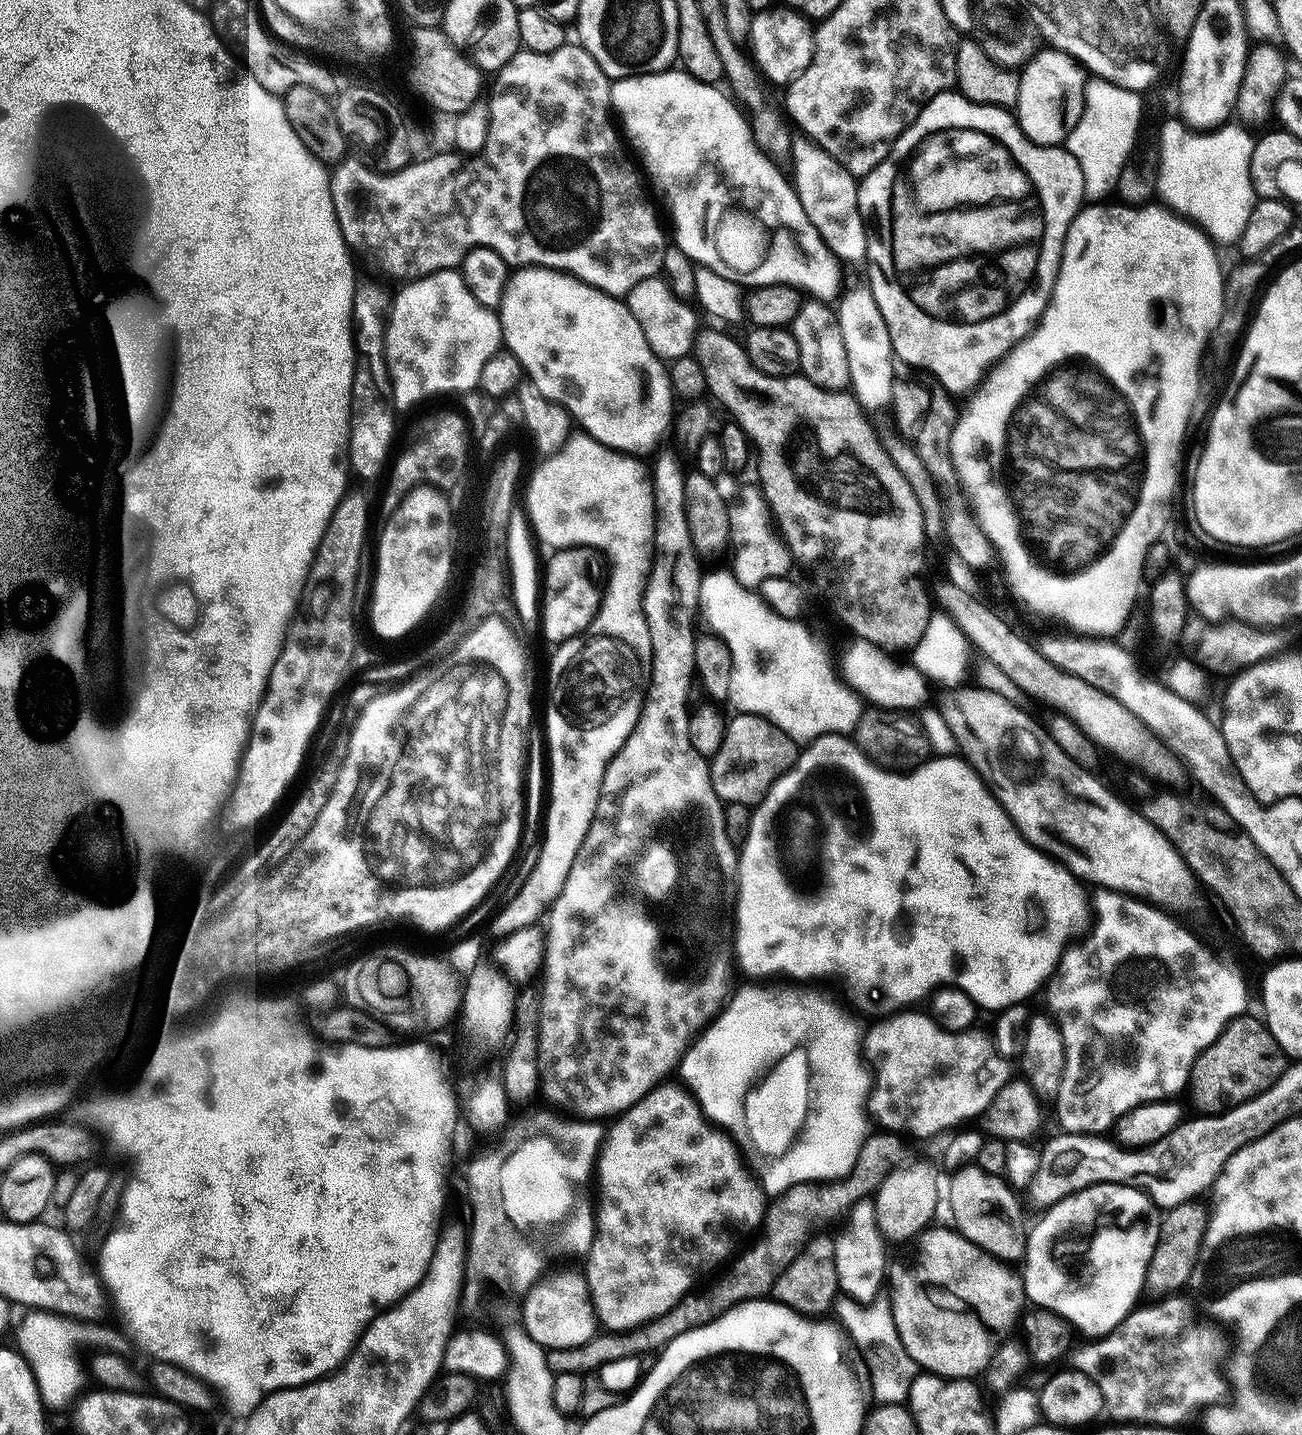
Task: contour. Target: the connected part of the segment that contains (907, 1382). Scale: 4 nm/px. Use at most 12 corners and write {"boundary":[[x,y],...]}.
{"boundary":[[837,1295],[833,1313],[868,1363],[870,1394],[904,1404],[920,1374],[892,1300]]}

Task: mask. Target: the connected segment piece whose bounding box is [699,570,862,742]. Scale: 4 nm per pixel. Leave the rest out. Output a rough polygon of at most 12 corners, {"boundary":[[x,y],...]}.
{"boundary":[[700,577],[729,705],[791,740],[852,734],[857,696],[800,620]]}

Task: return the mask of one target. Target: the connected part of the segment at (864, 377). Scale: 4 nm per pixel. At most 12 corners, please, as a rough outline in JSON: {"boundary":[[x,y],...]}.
{"boundary":[[866,284],[836,313],[852,394],[866,412],[891,405],[896,359]]}

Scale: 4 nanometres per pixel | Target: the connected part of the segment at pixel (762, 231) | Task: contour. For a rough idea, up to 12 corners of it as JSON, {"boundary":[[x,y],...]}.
{"boundary":[[611,81],[675,245],[825,302],[842,261],[727,91]]}

